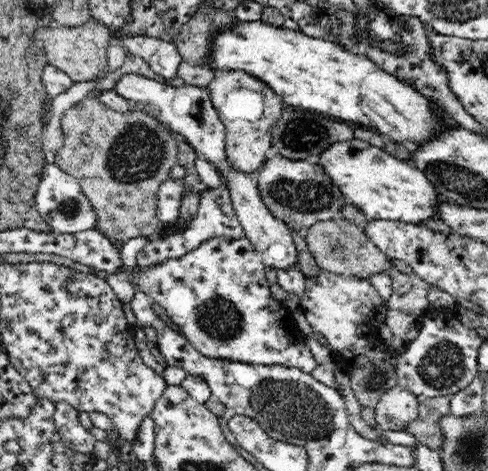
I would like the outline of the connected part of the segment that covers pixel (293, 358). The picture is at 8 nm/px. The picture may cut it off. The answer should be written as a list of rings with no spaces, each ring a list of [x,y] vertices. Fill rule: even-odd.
[[[246,236],[210,237],[177,259],[163,261],[162,264],[147,268],[137,266],[132,282],[136,292],[142,292],[165,308],[170,325],[184,334],[191,345],[210,360],[228,359],[265,366],[279,364],[311,374],[317,368],[317,362],[309,347],[305,345],[304,337],[296,331],[292,312],[284,307],[283,302],[277,301],[269,290],[265,267],[261,256]]]

